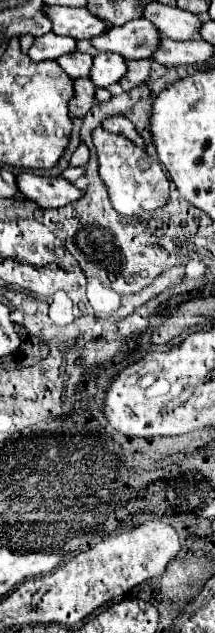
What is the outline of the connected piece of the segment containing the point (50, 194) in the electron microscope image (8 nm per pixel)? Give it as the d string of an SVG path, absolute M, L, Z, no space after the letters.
M20 172L16 176L16 186L22 196L36 202L42 208L60 208L76 202L82 194L80 188L64 180L62 176L38 176L32 172Z

